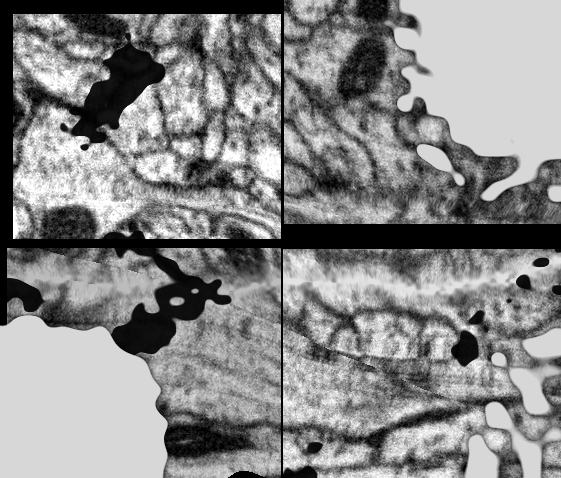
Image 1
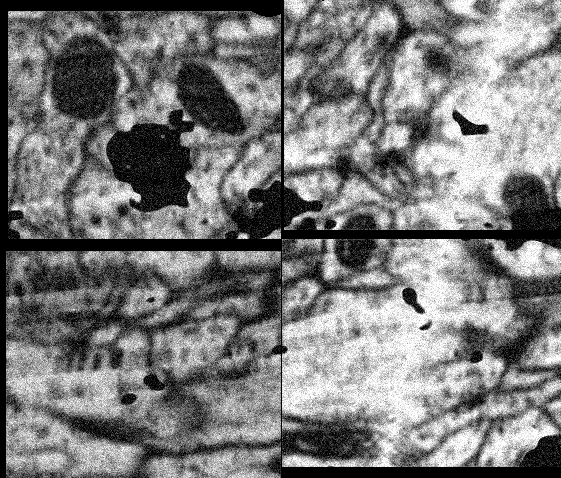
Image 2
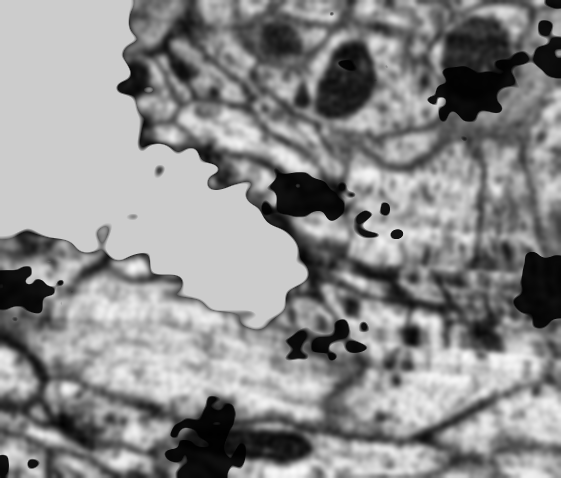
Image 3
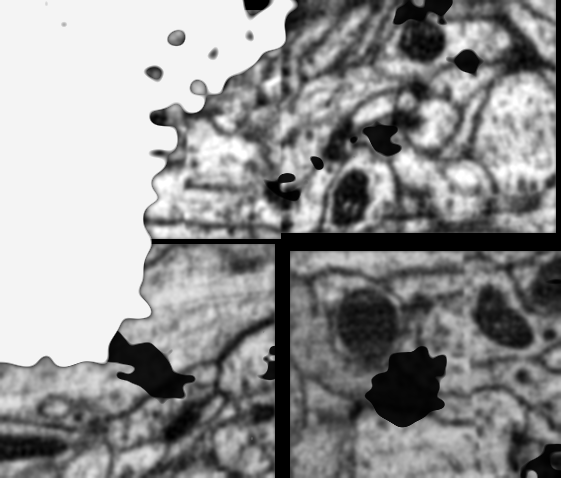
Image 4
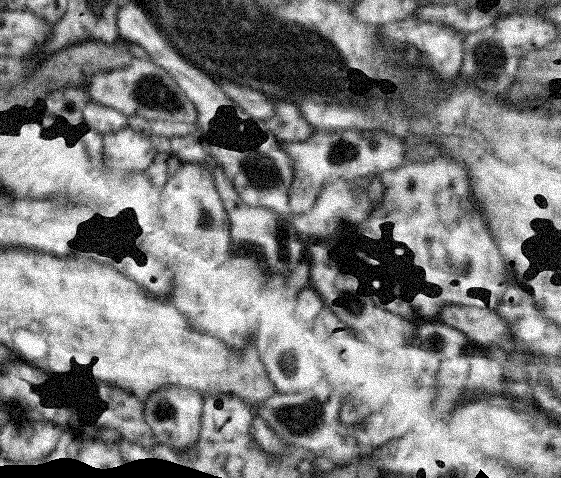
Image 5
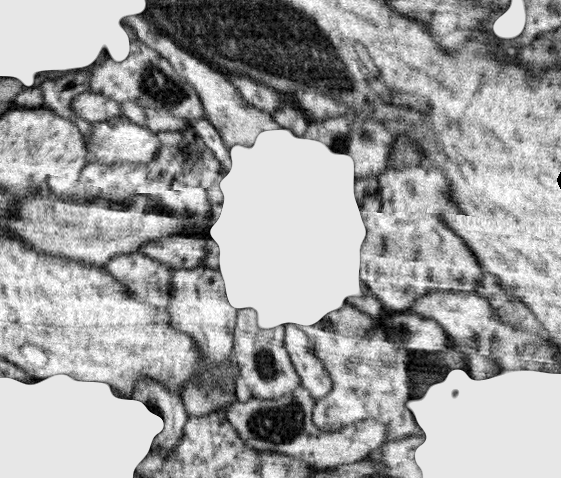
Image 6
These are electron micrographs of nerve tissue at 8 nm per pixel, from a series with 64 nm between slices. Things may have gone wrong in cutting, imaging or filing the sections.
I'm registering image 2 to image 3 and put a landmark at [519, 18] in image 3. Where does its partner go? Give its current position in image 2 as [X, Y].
[50, 33]

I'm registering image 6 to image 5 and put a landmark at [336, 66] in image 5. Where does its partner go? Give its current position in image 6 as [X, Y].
[319, 44]

